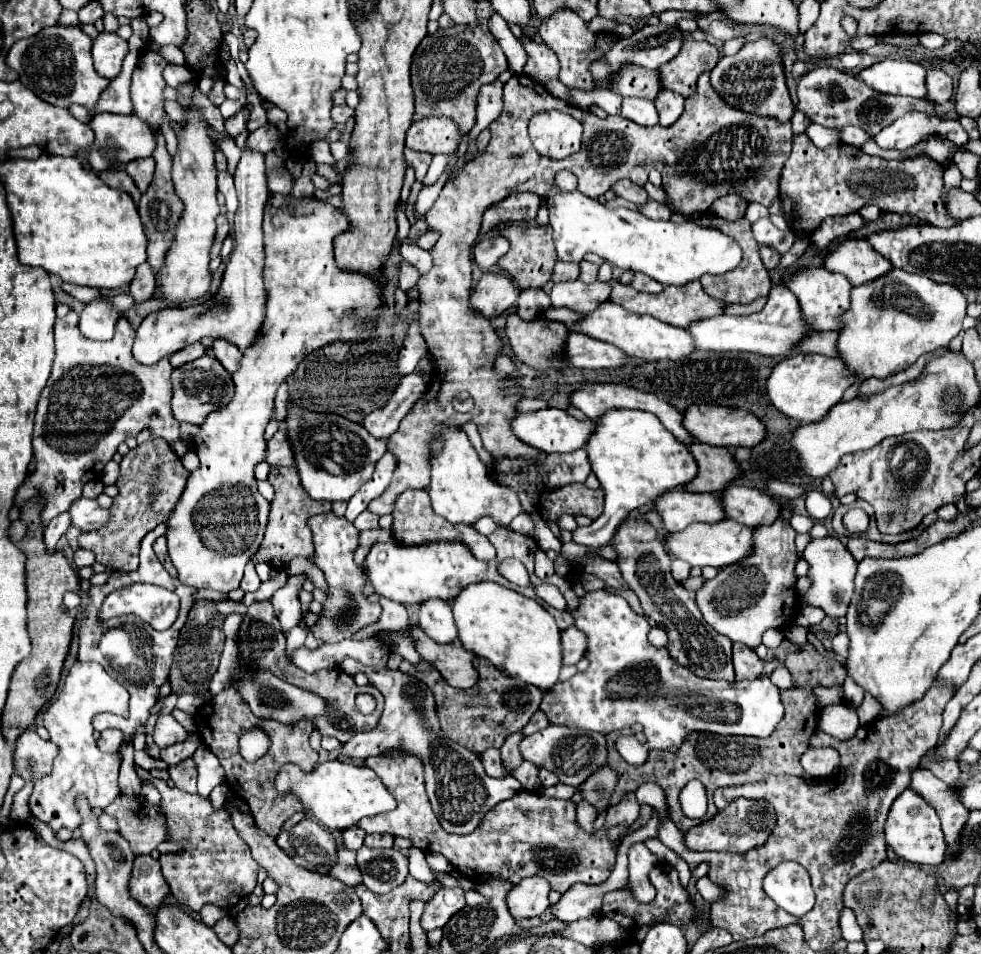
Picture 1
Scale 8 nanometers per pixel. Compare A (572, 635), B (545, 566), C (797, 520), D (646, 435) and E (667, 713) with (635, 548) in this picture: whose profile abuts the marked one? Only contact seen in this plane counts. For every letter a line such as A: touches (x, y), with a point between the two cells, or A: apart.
A: apart
B: apart
C: apart
D: touches (619, 525)
E: touches (692, 669)

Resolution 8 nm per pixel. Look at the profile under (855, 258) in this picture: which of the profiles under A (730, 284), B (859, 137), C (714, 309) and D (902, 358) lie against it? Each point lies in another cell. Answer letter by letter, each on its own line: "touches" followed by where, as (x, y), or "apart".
A: apart
B: apart
C: apart
D: touches (872, 279)

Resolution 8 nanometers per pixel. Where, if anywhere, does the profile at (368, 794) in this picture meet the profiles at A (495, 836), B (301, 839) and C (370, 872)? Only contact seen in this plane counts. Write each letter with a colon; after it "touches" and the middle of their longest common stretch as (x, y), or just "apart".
A: touches (385, 787)
B: touches (318, 822)
C: apart

